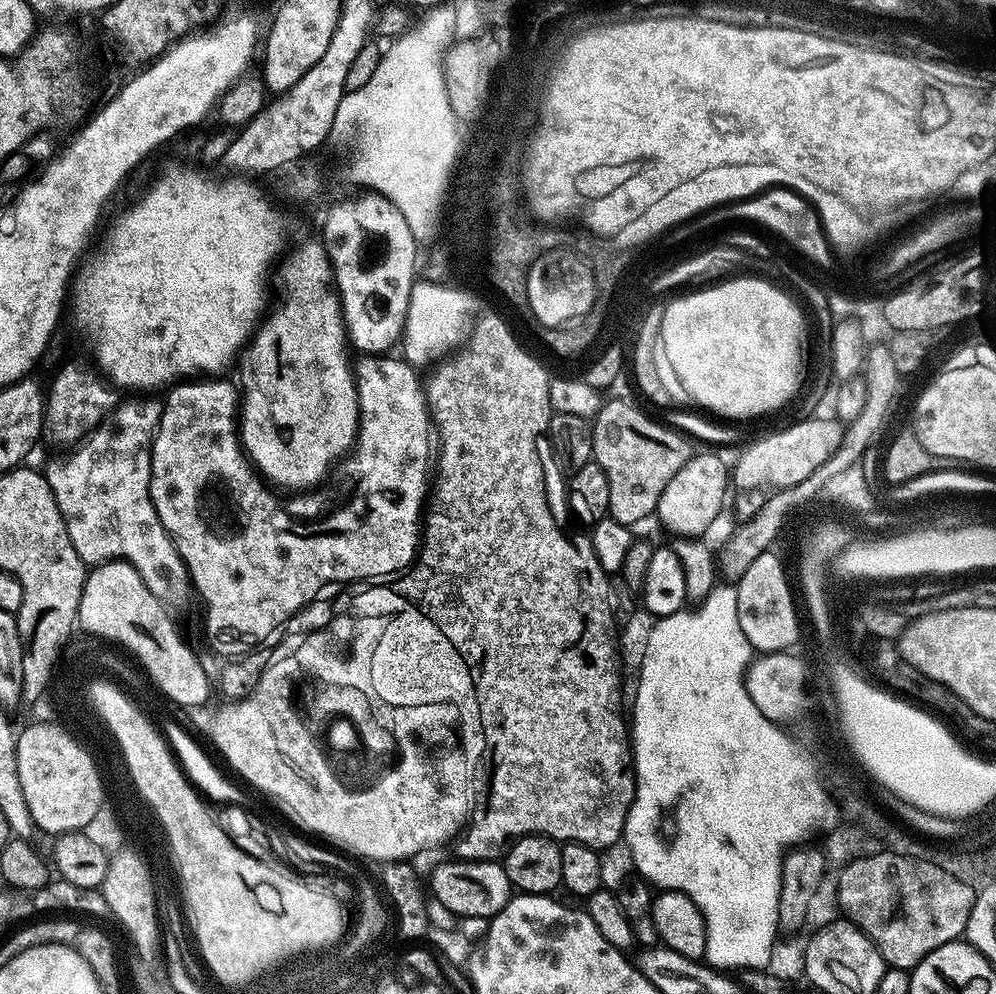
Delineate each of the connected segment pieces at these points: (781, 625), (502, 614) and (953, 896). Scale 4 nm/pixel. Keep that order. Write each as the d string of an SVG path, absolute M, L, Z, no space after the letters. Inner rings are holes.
M769 550L754 558L734 587L738 598L738 626L750 642L750 646L760 654L766 652L787 652L800 636L800 620L796 617L796 604L792 601L792 588L784 573L784 564Z
M488 314L481 315L472 325L472 335L469 336L468 343L440 366L440 372L433 374L432 381L427 381L426 395L430 415L438 433L440 485L431 489L430 499L426 504L427 515L422 520L418 555L412 567L394 584L396 591L402 593L415 608L420 608L422 614L426 614L426 618L430 618L430 622L434 622L434 626L438 626L438 630L442 630L442 634L450 638L450 642L455 644L461 654L467 654L474 661L472 681L480 705L484 742L487 751L496 755L492 760L492 768L496 773L488 784L488 805L481 816L473 815L467 827L455 837L454 856L457 860L499 861L512 841L521 840L524 836L548 836L557 842L584 844L597 850L610 848L621 843L627 813L636 797L636 787L629 776L630 766L634 762L630 728L626 723L625 713L624 716L620 713L620 664L616 661L618 625L613 620L612 601L609 600L610 576L602 570L592 549L591 539L584 535L571 540L560 529L560 524L548 505L548 480L544 477L543 470L536 468L544 462L540 457L540 444L536 441L536 436L543 437L547 433L548 419L553 414L548 389L550 373L531 356L527 347L516 349L516 344L508 337L508 329L500 325L504 318L501 316L499 320L492 320Z
M876 852L873 856L865 854L843 865L836 881L837 898L839 911L872 939L888 968L911 970L926 958L926 954L938 950L938 946L946 946L946 942L954 942L964 936L970 922L970 910L974 910L977 889L959 880L955 871L941 867L939 863L914 860L918 858L896 852Z

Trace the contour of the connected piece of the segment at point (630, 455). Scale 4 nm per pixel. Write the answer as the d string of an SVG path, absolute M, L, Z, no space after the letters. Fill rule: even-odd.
M605 399L600 406L600 413L591 421L592 425L592 460L598 466L602 466L602 470L606 474L606 482L610 482L610 506L608 507L608 516L611 519L622 522L629 526L636 526L639 520L644 520L647 516L651 517L655 513L658 506L658 498L662 498L662 490L666 490L666 482L670 482L670 478L674 478L674 474L678 474L678 470L682 470L682 466L686 466L686 462L694 455L694 448L691 443L675 428L668 427L667 423L660 422L655 424L646 413L640 408L635 408L628 400L608 400Z

